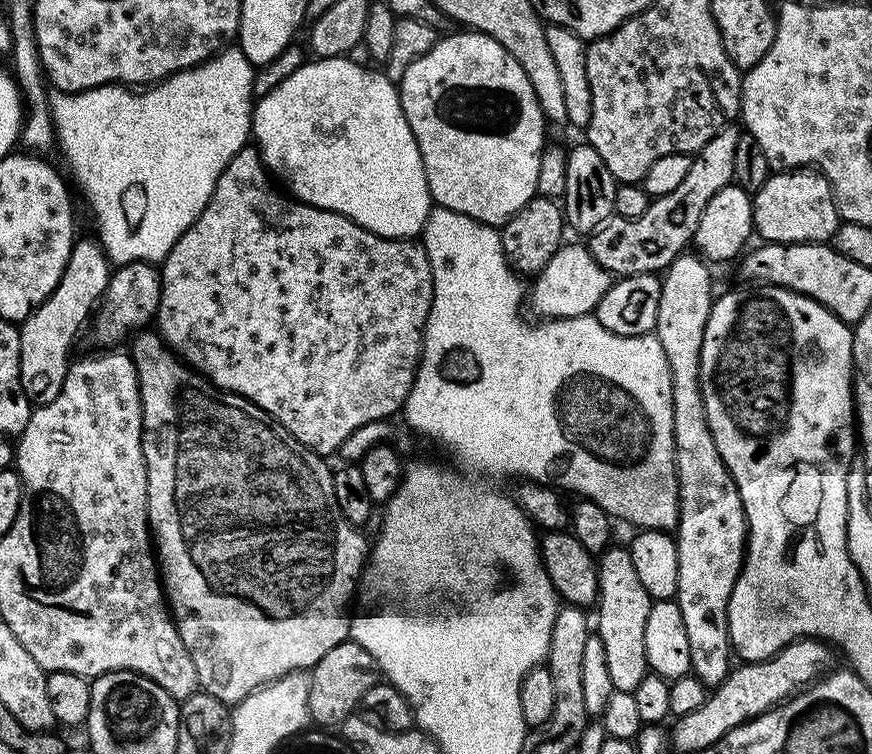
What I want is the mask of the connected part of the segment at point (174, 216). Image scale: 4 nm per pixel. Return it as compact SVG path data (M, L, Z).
M229 46L223 52L211 56L206 62L168 76L159 84L145 87L143 90L133 90L123 84L103 84L85 92L53 91L49 95L48 107L52 110L52 125L56 127L56 144L64 151L64 160L68 163L72 176L76 179L77 186L84 191L85 198L88 199L88 208L92 211L93 218L96 219L97 234L95 235L98 237L98 243L113 265L119 266L139 260L163 262L181 234L202 214L206 202L210 202L210 194L222 170L226 170L230 158L234 158L234 154L238 154L238 150L242 150L249 143L254 107L252 79L255 76L256 68L246 58L244 51L239 46Z

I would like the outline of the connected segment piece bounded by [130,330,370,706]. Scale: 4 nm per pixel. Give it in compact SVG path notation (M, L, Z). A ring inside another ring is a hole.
M141 331L131 344L130 355L136 367L136 377L140 380L140 401L144 415L142 454L146 462L148 483L148 526L154 537L154 552L158 557L158 571L162 577L164 595L176 622L178 634L194 662L197 685L222 703L235 706L241 704L251 692L282 680L291 672L315 668L325 654L334 650L334 646L349 639L348 603L351 600L353 603L357 595L370 555L370 540L360 533L363 531L357 525L347 520L342 510L338 510L338 498L334 498L332 485L333 469L324 465L327 464L325 457L316 455L305 444L298 442L298 438L294 438L294 434L290 434L286 426L266 414L266 410L254 406L254 402L215 387L208 377L200 375L195 368L185 364L164 343L159 331Z

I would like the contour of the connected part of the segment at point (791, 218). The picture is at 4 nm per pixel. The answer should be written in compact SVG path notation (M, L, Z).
M814 168L780 170L769 175L767 182L752 196L752 226L761 241L770 244L822 244L831 241L842 221L836 209L830 182Z

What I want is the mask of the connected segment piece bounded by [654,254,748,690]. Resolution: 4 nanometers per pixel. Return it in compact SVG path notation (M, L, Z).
M681 254L673 264L663 273L660 281L660 297L658 298L658 318L654 334L658 342L662 342L662 350L666 353L666 362L670 366L670 382L672 383L672 409L674 410L674 446L676 447L676 485L680 488L680 519L677 520L674 529L674 539L678 550L678 590L675 594L675 602L678 610L682 610L682 622L686 622L686 635L690 637L690 662L692 672L699 678L705 688L711 690L721 684L728 677L730 663L730 641L728 638L728 599L734 590L734 582L740 577L740 569L744 566L746 555L746 541L748 539L748 518L744 514L740 487L734 482L726 462L722 462L722 454L718 454L718 446L714 446L714 434L710 434L710 426L706 422L706 406L702 402L702 390L700 389L700 355L702 354L702 338L706 334L706 322L710 318L710 310L714 299L712 292L712 276L708 273L709 265L699 255Z

